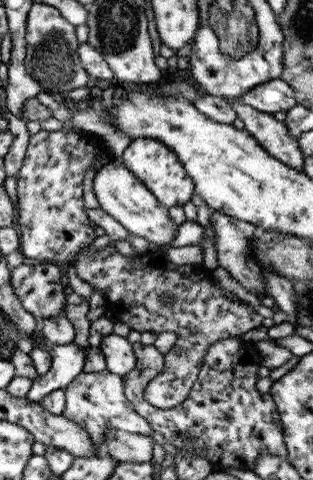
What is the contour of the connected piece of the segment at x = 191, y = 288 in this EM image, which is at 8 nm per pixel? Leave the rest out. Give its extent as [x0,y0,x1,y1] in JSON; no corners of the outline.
[67,245,267,409]

